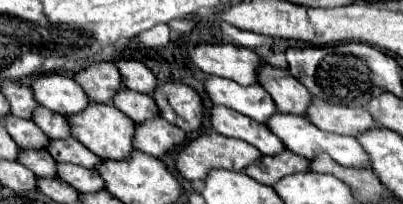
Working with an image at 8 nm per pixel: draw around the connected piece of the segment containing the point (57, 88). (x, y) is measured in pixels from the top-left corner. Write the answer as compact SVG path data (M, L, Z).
M41 76L31 84L31 88L41 106L63 116L79 114L91 104L89 96L83 94L83 88L79 88L79 84L67 76Z

